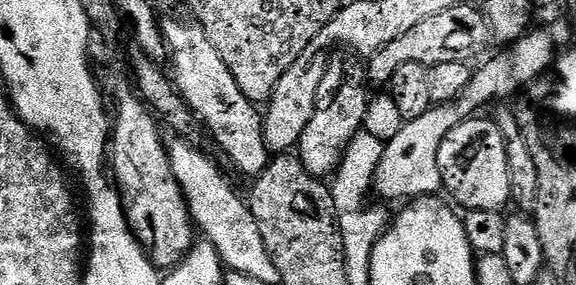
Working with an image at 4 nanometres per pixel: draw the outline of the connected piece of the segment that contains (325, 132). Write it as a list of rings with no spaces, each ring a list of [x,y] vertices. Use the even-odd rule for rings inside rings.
[[[355,53],[336,54],[328,60],[328,68],[324,70],[322,85],[318,85],[319,103],[316,112],[314,117],[310,117],[298,144],[298,158],[301,165],[319,180],[335,176],[352,138],[364,126],[370,100],[370,92],[368,93],[370,80],[361,56]]]

